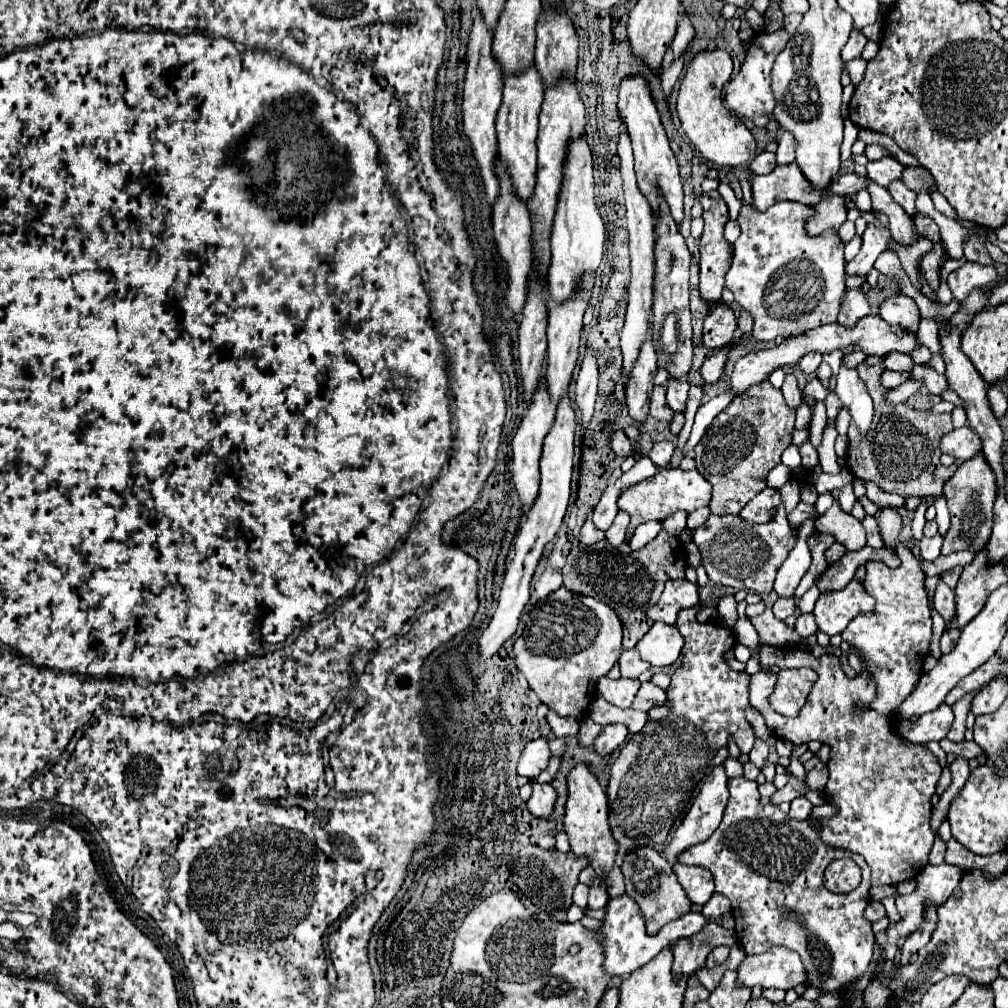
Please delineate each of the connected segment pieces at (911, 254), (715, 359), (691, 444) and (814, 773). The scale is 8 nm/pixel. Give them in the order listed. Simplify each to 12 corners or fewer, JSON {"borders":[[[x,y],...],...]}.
{"borders":[[[924,238],[912,246],[889,240],[889,252],[899,256],[905,274],[919,292],[923,288],[917,262],[932,243]],[[727,348],[711,354],[701,366],[707,384],[723,374]],[[723,392],[699,406],[683,454],[697,446],[707,426],[725,410],[733,394]],[[817,764],[807,772],[807,786],[823,790],[827,782],[827,766]]]}

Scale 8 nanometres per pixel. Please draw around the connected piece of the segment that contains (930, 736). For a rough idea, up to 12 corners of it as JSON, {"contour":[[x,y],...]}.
{"contour":[[947,704],[899,722],[897,730],[911,742],[941,740],[953,724]]}

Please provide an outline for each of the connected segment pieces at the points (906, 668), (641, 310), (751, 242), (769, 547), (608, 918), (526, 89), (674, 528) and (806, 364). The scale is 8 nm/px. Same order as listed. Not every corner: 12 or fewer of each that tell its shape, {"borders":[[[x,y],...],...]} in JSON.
{"borders":[[[867,562],[869,614],[841,636],[875,678],[871,708],[893,718],[929,656],[923,572]],[[627,126],[617,154],[627,208],[631,282],[621,330],[623,378],[645,340],[653,302],[655,218],[639,190]],[[743,204],[725,286],[755,340],[837,322],[843,240]],[[717,516],[693,532],[711,582],[769,594],[797,538]],[[629,894],[609,898],[601,926],[603,970],[627,978],[665,946],[707,922],[687,912],[657,934]],[[535,68],[505,78],[499,158],[521,202],[537,178],[543,104]],[[673,512],[661,524],[669,534],[685,528],[687,512]],[[805,354],[799,368],[813,374],[821,364],[821,354]]]}

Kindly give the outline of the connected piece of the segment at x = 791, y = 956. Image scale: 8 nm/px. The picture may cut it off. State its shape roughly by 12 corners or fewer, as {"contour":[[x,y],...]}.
{"contour":[[775,946],[745,956],[739,986],[789,990],[805,982],[801,958]]}

